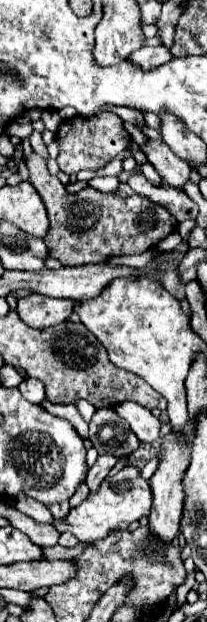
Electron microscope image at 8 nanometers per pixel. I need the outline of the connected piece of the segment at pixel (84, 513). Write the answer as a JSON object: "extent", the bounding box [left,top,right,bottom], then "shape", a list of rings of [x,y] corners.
{"extent":[53,465,153,541],"shape":[[[125,465],[119,473],[109,475],[97,493],[89,493],[89,497],[71,513],[65,521],[53,521],[59,533],[73,533],[79,541],[99,541],[105,539],[115,529],[127,529],[133,521],[147,517],[153,505],[153,491],[147,479],[141,477],[141,471],[133,465]]]}

